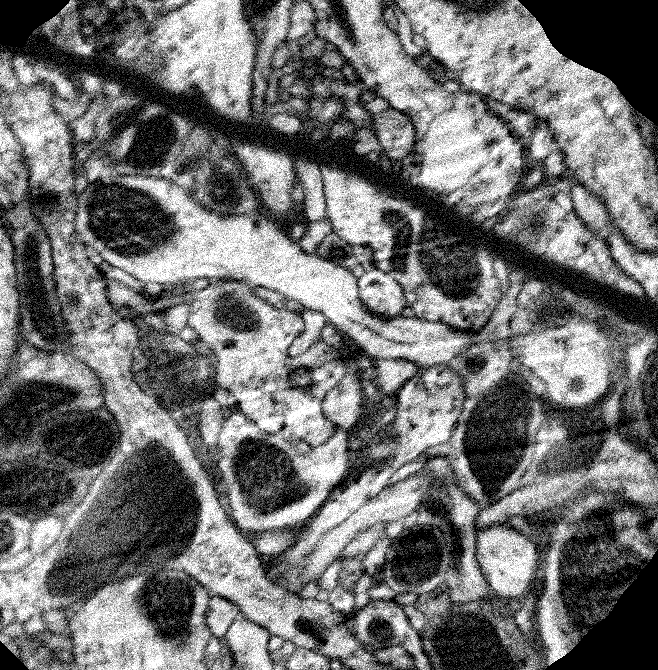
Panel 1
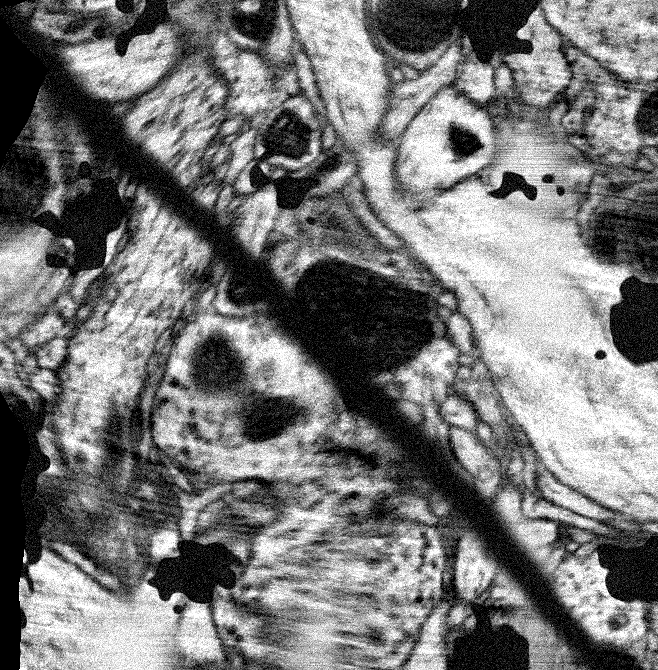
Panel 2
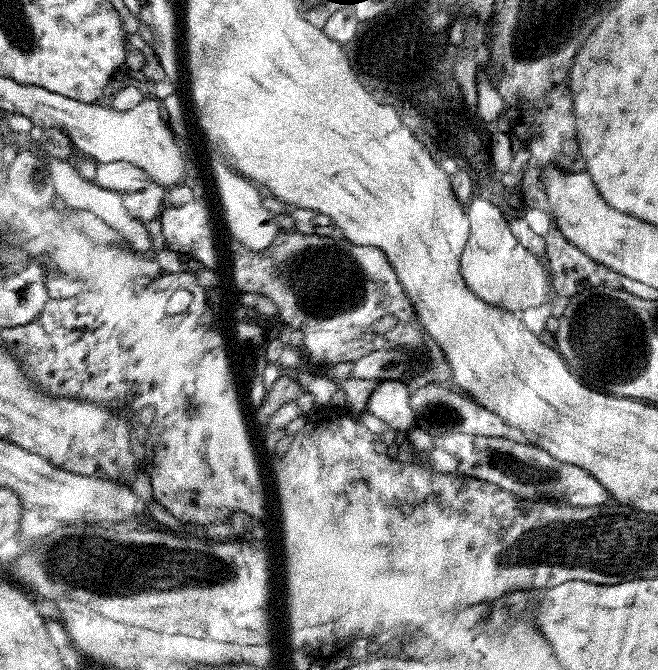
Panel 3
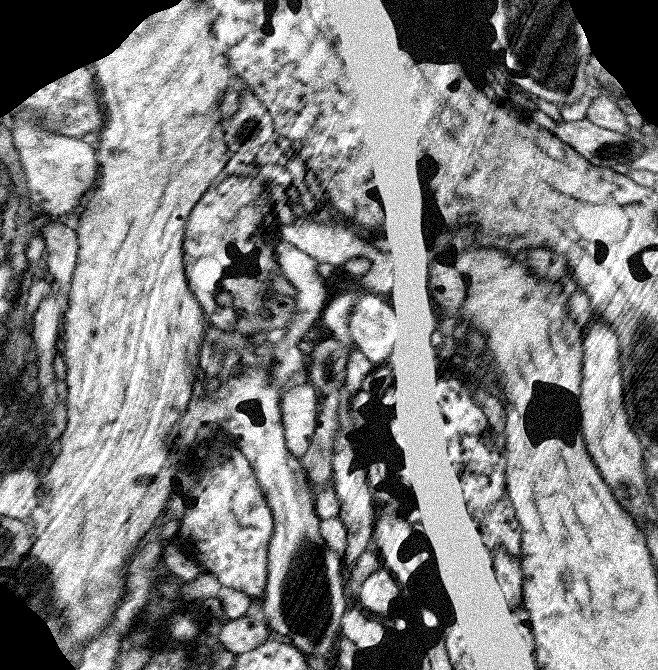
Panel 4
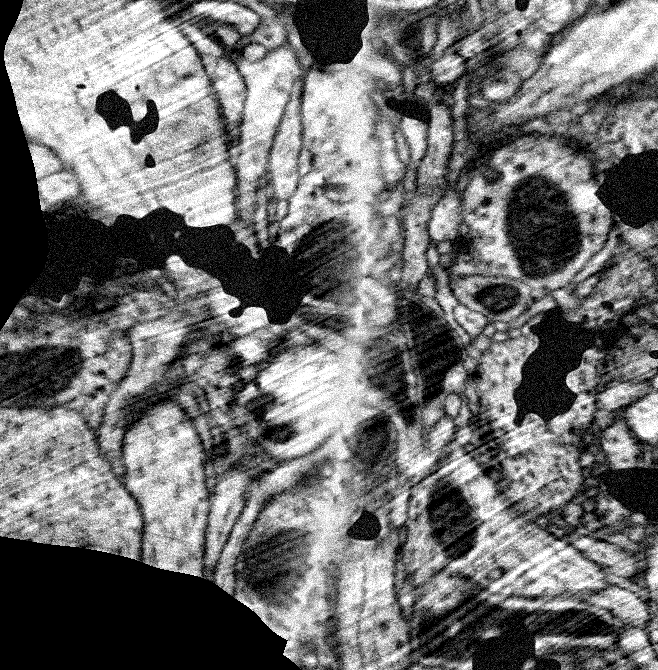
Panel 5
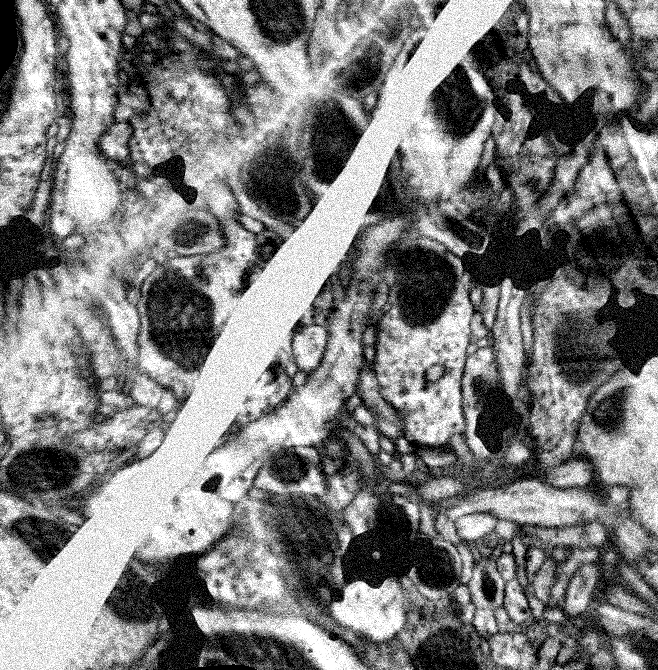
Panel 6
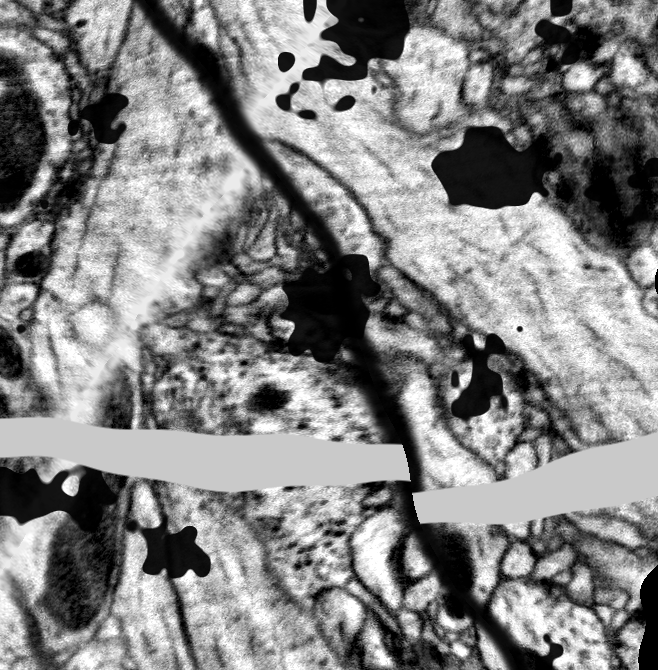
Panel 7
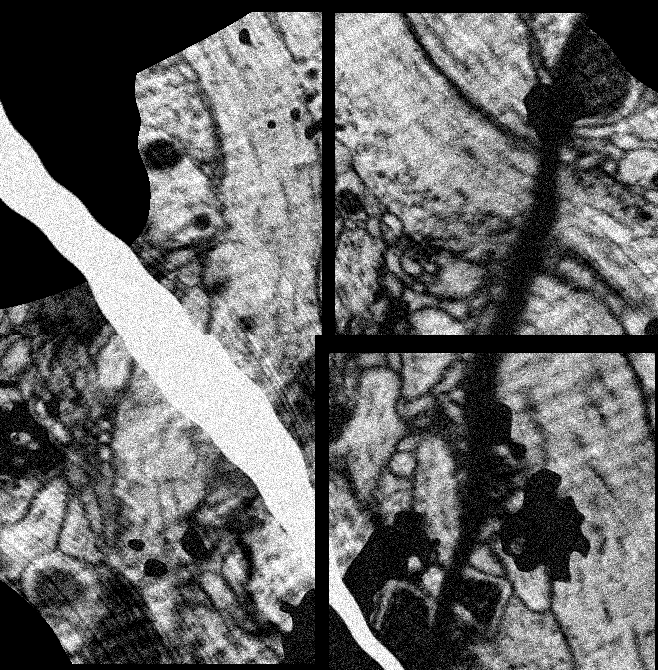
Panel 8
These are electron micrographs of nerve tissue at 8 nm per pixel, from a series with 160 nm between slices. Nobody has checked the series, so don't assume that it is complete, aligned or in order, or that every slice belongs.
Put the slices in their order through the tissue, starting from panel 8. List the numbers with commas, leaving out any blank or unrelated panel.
8, 4, 7, 3, 2, 5, 6, 1

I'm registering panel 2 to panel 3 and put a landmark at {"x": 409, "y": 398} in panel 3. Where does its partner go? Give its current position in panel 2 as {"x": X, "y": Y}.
{"x": 280, "y": 157}

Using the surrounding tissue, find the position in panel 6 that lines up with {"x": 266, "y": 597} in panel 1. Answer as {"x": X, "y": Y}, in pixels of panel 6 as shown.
{"x": 538, "y": 498}

